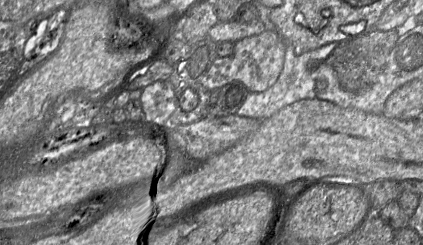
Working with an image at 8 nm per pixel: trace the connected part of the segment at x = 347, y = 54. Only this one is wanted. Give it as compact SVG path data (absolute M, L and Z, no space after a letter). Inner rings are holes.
M397 30L372 31L356 38L339 42L329 56L329 64L335 70L340 86L352 93L369 90L383 72L388 55L399 38Z

